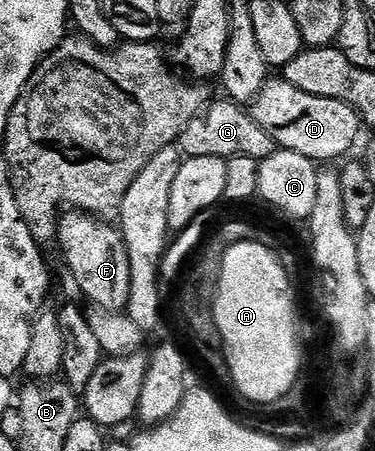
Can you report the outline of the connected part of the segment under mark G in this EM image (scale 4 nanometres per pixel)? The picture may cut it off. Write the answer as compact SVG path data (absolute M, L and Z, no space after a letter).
M212 101L203 113L189 120L187 127L179 134L177 145L184 155L189 158L217 156L226 159L249 156L258 163L273 156L277 149L273 136L269 136L269 132L265 132L265 128L261 128L261 124L257 124L257 120L253 120L240 103L222 101Z

